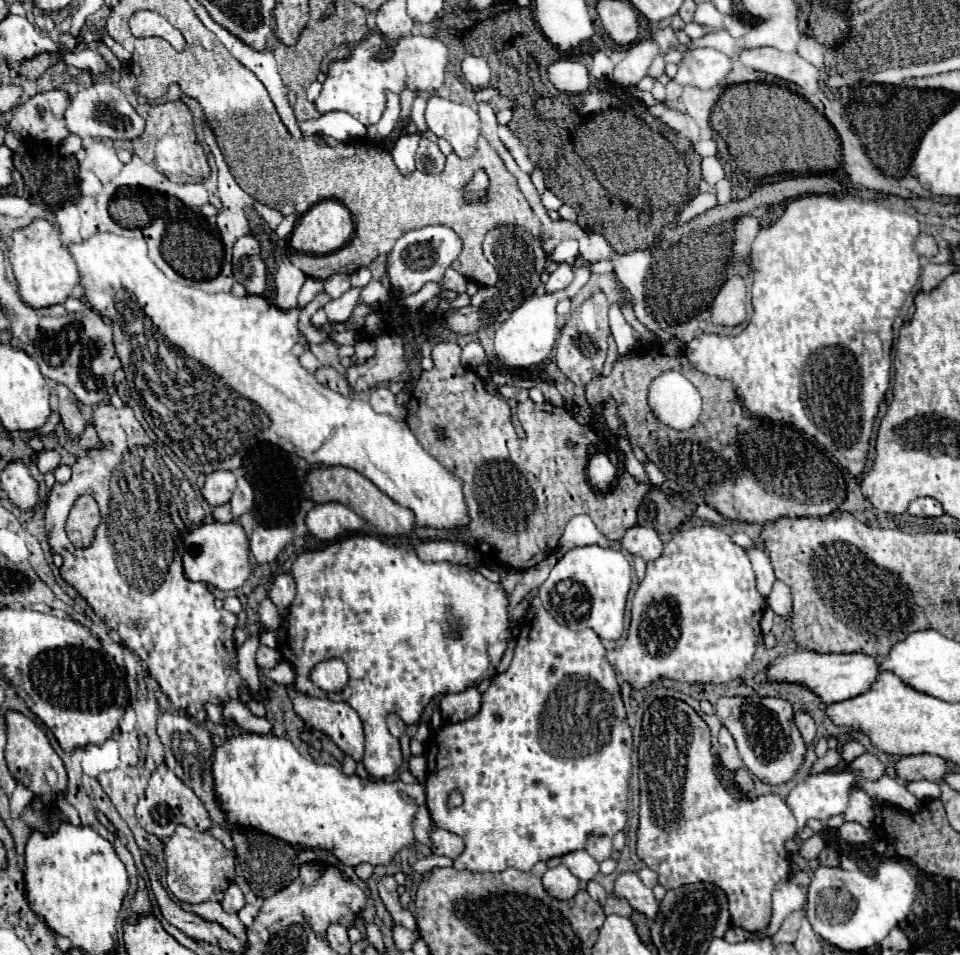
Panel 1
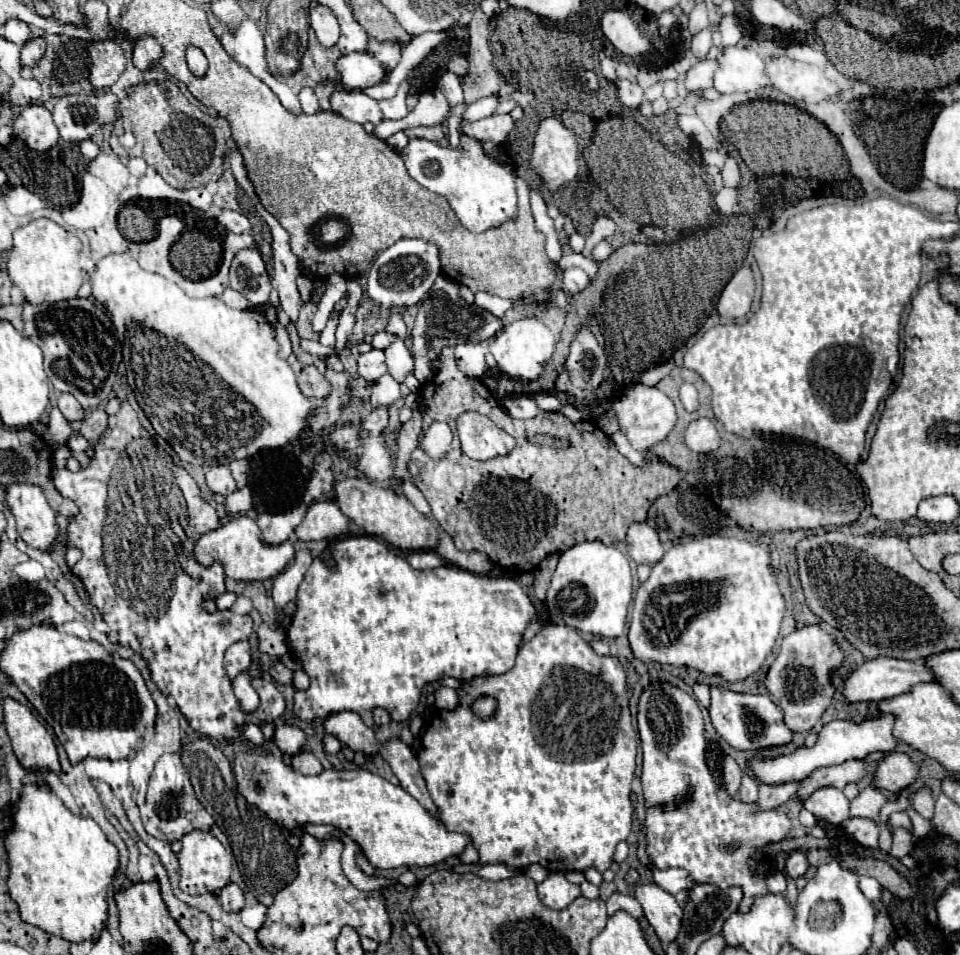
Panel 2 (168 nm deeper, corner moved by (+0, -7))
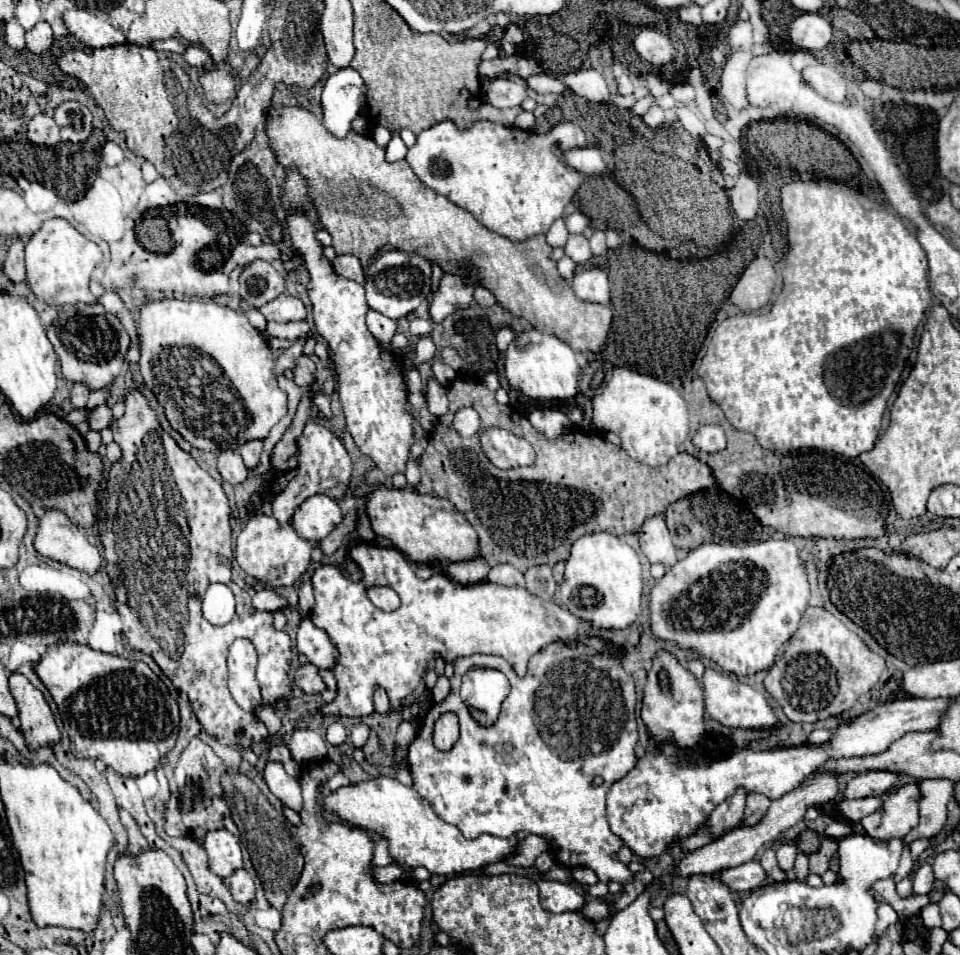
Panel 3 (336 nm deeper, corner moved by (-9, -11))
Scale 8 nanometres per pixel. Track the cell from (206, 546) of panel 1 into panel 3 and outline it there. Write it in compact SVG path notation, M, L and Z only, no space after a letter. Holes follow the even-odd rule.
M255 515L249 519L249 523L241 529L241 533L235 539L235 559L239 567L263 581L265 585L271 587L281 587L281 585L293 585L309 567L311 563L311 541L301 539L291 525L279 525L275 523L273 517L267 515Z

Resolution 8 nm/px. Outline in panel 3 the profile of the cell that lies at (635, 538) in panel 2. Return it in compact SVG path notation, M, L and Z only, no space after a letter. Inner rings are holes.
M655 515L647 519L639 531L639 543L643 555L649 559L649 563L661 563L661 565L675 565L675 547L671 543L671 535L665 527L665 517Z

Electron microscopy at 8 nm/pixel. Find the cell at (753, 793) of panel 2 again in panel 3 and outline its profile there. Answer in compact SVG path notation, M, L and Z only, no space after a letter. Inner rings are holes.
M749 793L747 795L747 809L745 809L745 825L757 823L767 813L769 803L771 803L769 797L765 797L761 793Z

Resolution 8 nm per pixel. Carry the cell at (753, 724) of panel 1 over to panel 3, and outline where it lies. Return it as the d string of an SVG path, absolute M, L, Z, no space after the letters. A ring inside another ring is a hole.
M705 669L703 675L703 691L705 691L705 707L707 713L719 721L725 727L739 727L739 729L773 729L775 725L779 725L777 715L773 713L773 707L769 705L767 697L759 691L755 691L753 687L727 677L723 673Z

